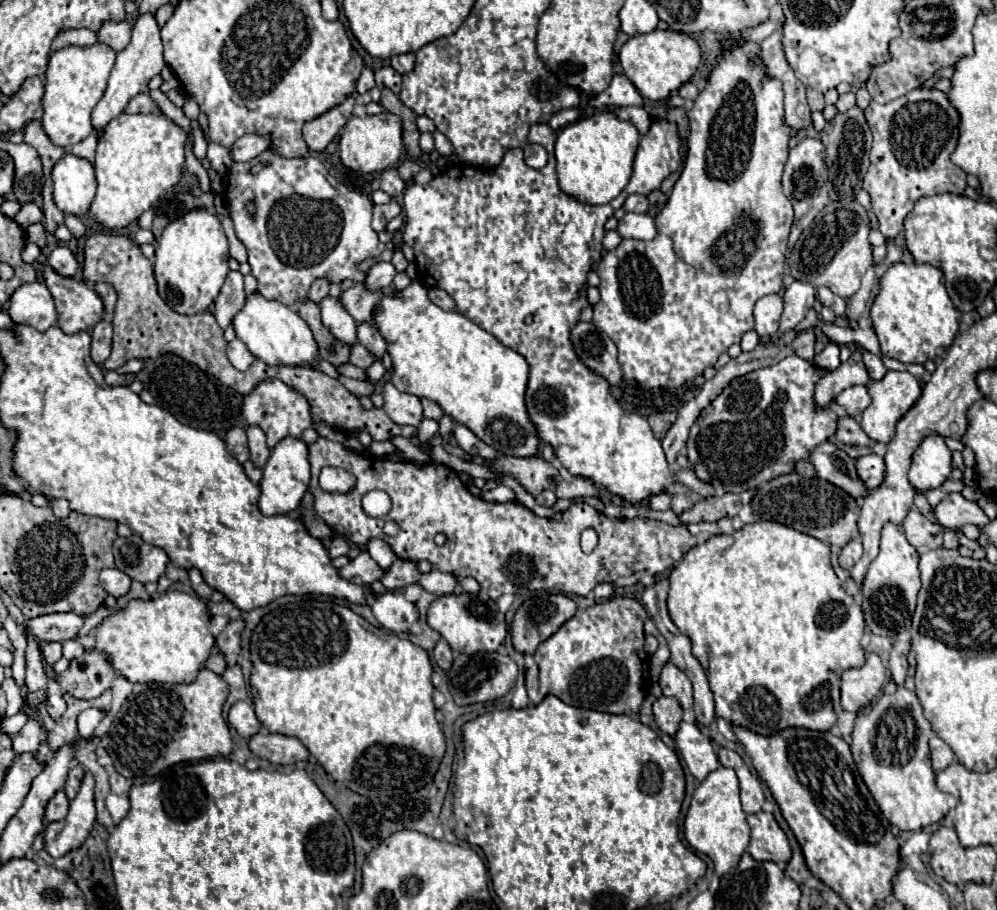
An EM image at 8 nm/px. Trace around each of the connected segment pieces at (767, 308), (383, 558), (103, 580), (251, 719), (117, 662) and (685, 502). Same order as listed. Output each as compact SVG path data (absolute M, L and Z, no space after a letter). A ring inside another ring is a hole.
M778 294L764 296L754 306L754 320L756 320L756 332L760 338L772 338L778 332L780 316L784 310L784 300Z
M374 538L374 540L368 542L366 552L368 552L384 570L388 570L388 568L392 566L392 562L396 560L396 554L392 552L392 548L390 548L384 540L378 540L378 538Z
M118 568L102 570L100 572L100 584L114 598L126 596L128 590L130 590L130 578L122 570L118 570Z
M236 702L228 712L228 722L242 738L252 738L262 728L254 714L254 706L248 702Z
M164 592L156 600L132 600L126 608L108 616L96 632L96 648L108 654L116 670L130 682L182 682L190 684L196 680L198 672L204 668L206 660L216 646L216 638L206 630L210 626L210 610L204 600L184 592Z
M674 494L674 498L672 498L672 510L674 510L676 514L688 510L688 506L692 506L692 504L694 504L694 502L692 502L686 494Z

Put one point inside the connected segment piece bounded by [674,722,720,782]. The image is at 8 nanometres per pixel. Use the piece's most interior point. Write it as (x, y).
(698, 752)

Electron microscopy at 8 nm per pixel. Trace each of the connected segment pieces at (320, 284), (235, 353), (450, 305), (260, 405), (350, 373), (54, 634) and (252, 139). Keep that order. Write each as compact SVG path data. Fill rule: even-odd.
M322 278L316 280L316 282L310 286L310 290L308 290L308 300L314 302L314 304L320 304L322 298L328 296L328 286L330 286L330 284L324 282Z
M234 338L232 342L228 343L226 353L236 370L246 371L248 366L254 362L254 356L248 352L248 348L244 346L244 342L240 338Z
M430 288L430 290L428 290L428 298L430 298L436 306L440 306L442 310L454 310L454 308L456 308L454 300L452 300L444 290L440 290L440 288Z
M268 380L268 382L262 382L260 386L256 386L256 390L250 396L244 398L240 420L244 422L244 426L252 426L252 424L260 426L266 432L266 436L268 436L266 442L268 442L270 448L274 448L286 436L300 438L302 432L306 428L310 428L310 426L314 426L318 430L318 434L328 438L328 440L336 440L336 442L344 442L346 440L344 432L332 430L330 426L324 426L324 424L312 424L310 406L308 406L306 398L302 394L298 394L296 390L288 388L286 384L282 384L280 380Z
M348 364L348 366L340 366L338 370L340 370L340 374L348 376L348 378L356 378L356 380L368 380L368 372L366 372L364 368L358 368L358 366Z
M68 612L68 614L46 614L40 618L32 618L28 622L28 628L38 640L66 642L78 636L82 624L84 624L82 616Z
M246 134L246 136L242 136L236 142L236 146L232 148L232 152L234 152L234 160L236 162L248 162L248 160L260 156L262 152L266 152L268 148L272 148L272 138L270 136Z

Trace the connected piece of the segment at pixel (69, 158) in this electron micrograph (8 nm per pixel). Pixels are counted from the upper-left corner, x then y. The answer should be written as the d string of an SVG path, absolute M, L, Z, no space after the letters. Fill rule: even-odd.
M66 154L52 168L54 202L64 214L86 216L96 194L96 174L86 158Z

